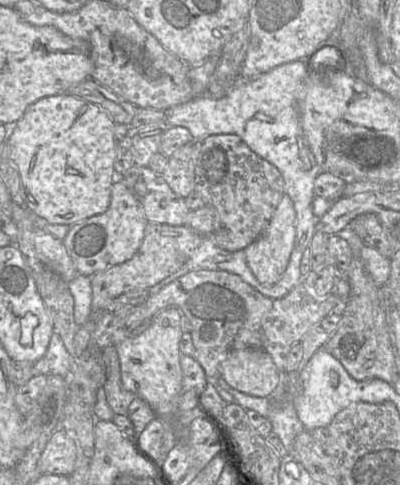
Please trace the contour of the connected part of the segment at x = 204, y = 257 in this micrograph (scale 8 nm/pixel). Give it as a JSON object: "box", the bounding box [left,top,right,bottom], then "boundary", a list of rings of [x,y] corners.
{"box":[165,60,321,299],"boundary":[[[306,60],[284,63],[257,77],[239,78],[237,84],[220,99],[208,95],[196,96],[165,111],[165,122],[169,126],[187,128],[193,140],[216,134],[238,135],[252,151],[280,171],[284,180],[284,194],[291,198],[296,212],[295,246],[287,269],[275,284],[263,285],[255,278],[247,264],[245,250],[226,251],[216,244],[211,235],[204,235],[205,238],[191,259],[174,273],[175,280],[190,271],[223,270],[240,276],[263,296],[280,299],[304,279],[301,273],[301,260],[317,231],[319,218],[313,213],[312,201],[315,196],[314,181],[321,172],[304,136],[298,110],[298,90],[301,89],[308,73]]]}

